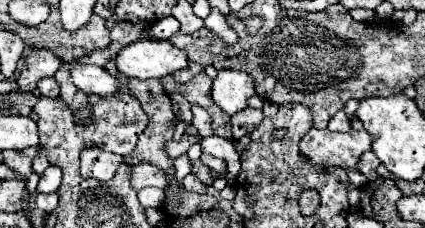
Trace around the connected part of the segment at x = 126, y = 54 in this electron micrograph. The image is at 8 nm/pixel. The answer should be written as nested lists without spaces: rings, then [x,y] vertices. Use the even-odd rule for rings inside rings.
[[[140,39],[116,55],[116,65],[126,77],[160,79],[188,69],[188,55],[186,51],[174,47],[170,41]]]

